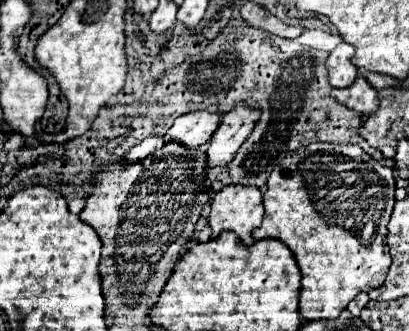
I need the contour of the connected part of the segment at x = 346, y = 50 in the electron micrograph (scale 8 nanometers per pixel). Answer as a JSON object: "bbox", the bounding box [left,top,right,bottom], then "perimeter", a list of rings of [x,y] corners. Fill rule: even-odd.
{"bbox":[326,42,358,88],"perimeter":[[[342,42],[336,50],[330,52],[326,68],[328,68],[330,84],[334,88],[346,88],[356,80],[358,68],[352,64],[352,60],[350,60],[352,56],[354,56],[354,48],[346,42]]]}

